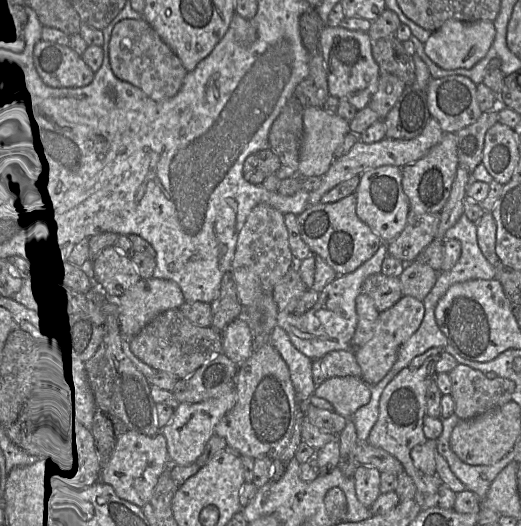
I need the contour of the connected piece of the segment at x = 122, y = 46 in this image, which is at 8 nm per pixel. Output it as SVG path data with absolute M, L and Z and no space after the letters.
M143 18L124 19L114 26L108 54L112 72L118 79L140 88L157 102L174 97L188 73L178 56Z

